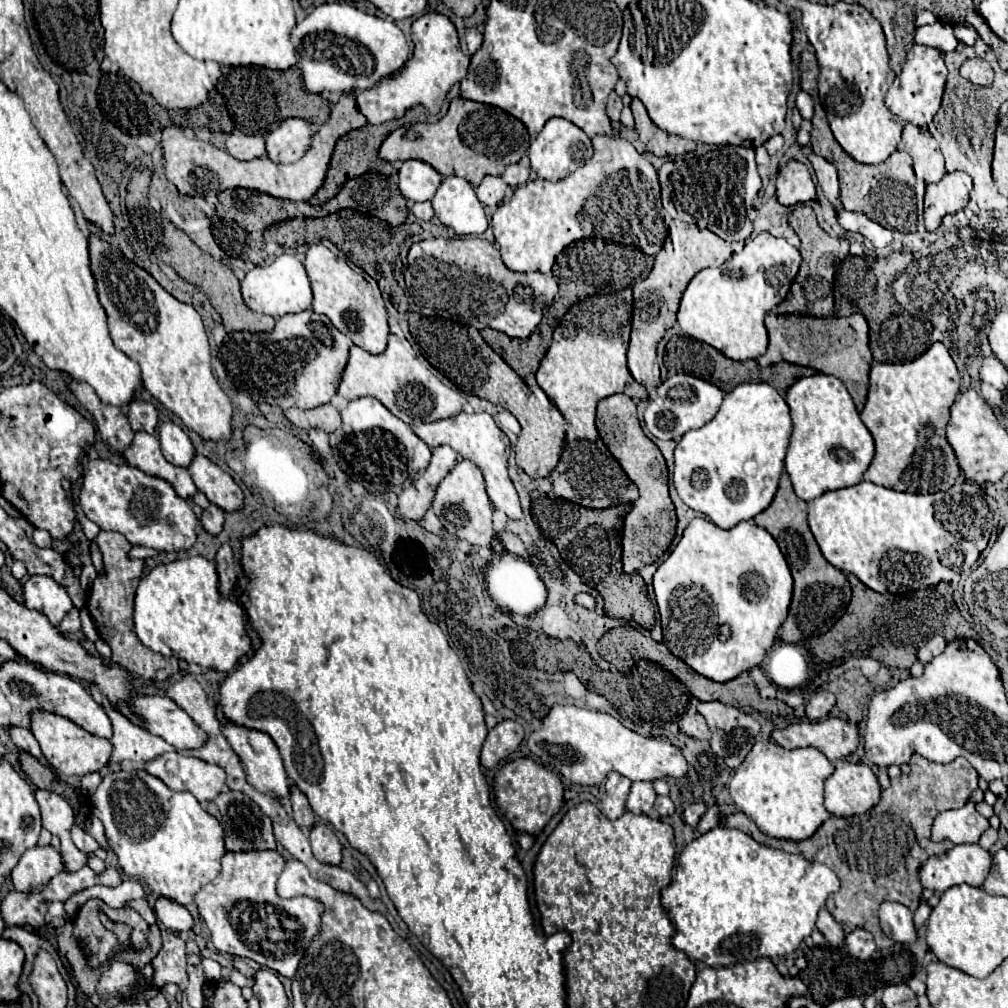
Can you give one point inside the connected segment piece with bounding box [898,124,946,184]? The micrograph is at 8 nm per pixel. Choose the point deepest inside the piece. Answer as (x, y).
(928, 163)

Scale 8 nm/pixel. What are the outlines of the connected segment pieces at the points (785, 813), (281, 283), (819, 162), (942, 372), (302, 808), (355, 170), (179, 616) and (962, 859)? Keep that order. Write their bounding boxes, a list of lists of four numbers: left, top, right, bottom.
[[730,742,834,842],[242,254,312,318],[802,148,842,212],[860,342,960,494],[290,786,316,830],[308,118,406,206],[134,556,252,672],[920,844,992,892]]

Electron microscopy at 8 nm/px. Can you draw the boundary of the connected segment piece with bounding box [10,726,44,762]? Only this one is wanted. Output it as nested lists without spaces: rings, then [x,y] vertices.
[[[12,726],[12,728],[10,728],[10,738],[12,738],[12,742],[14,742],[20,750],[24,750],[24,752],[32,754],[34,758],[38,758],[40,762],[44,762],[44,760],[42,760],[44,756],[42,756],[42,752],[40,752],[40,746],[38,746],[34,734],[32,734],[28,728]]]

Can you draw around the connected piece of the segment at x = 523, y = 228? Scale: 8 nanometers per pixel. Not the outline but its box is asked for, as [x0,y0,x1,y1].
[492,134,668,272]

